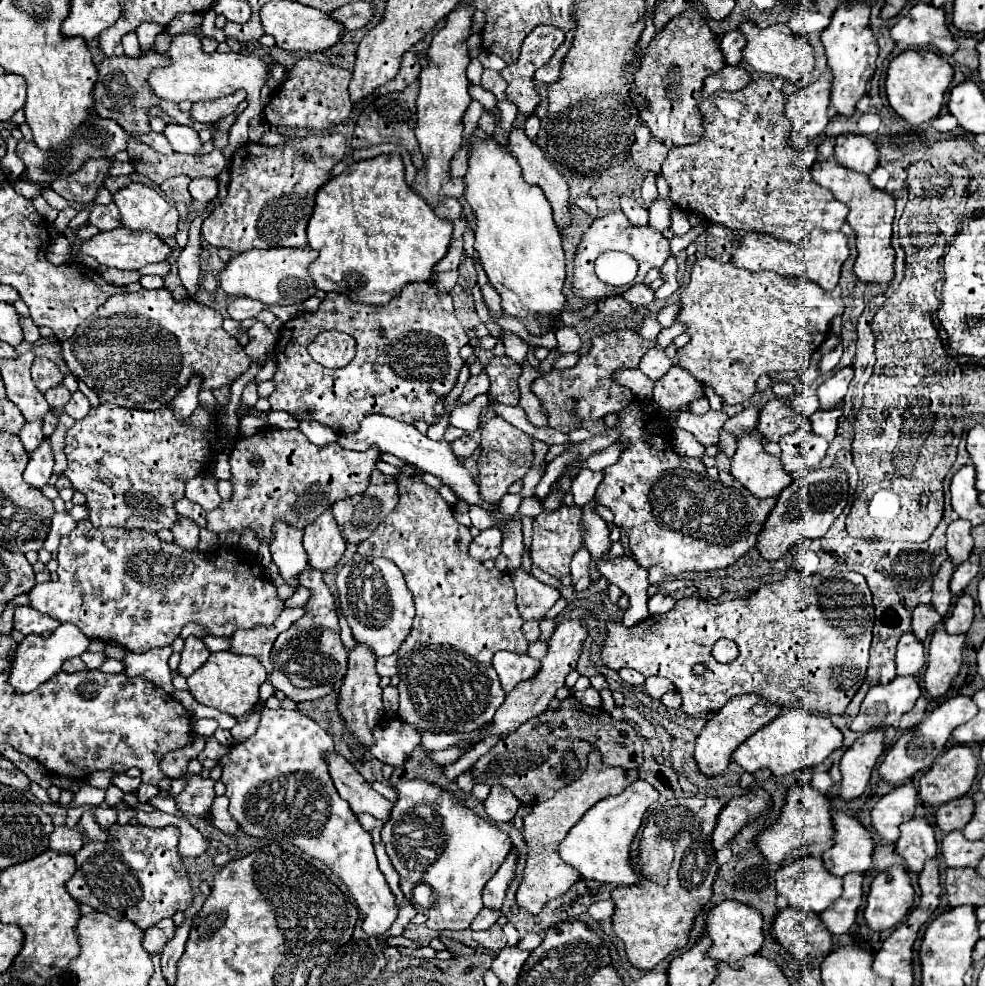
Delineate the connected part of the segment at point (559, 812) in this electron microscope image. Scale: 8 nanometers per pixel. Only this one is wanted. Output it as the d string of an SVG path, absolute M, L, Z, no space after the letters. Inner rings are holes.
M593 750L589 754L587 768L573 782L569 782L567 786L557 790L557 794L551 800L545 800L545 802L533 806L533 812L523 818L523 836L529 844L529 858L527 858L523 882L517 890L519 906L523 906L531 914L537 914L551 898L565 894L581 878L581 874L577 870L573 870L573 866L569 866L567 862L561 860L559 842L565 840L567 832L581 820L581 816L591 806L601 802L601 798L617 796L619 790L621 788L625 790L627 784L631 784L627 780L627 770L601 762L601 752Z

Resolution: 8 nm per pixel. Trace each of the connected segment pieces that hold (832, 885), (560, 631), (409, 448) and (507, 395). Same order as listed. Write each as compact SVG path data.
M805 856L793 862L787 862L777 870L775 880L777 880L777 892L789 900L789 906L809 908L815 914L823 912L829 904L833 904L843 890L843 878L829 874L829 870L825 870L821 862L821 856Z
M567 620L567 622L561 622L555 628L555 634L549 640L549 654L541 660L541 670L539 670L537 678L531 678L531 680L521 682L513 692L507 694L503 706L497 710L493 722L487 726L483 738L491 736L491 734L505 736L507 732L517 730L519 724L527 722L531 716L537 716L537 714L545 712L547 706L549 706L549 702L555 698L555 692L565 684L567 674L575 670L577 660L579 660L579 654L581 654L581 646L587 640L587 634L589 634L589 628L587 628L587 624L583 620Z
M371 414L371 416L367 416L367 418L361 422L361 430L359 430L359 432L339 436L339 444L345 446L345 448L349 448L349 450L367 450L369 446L379 446L381 452L389 452L389 454L393 454L393 456L397 456L397 458L403 458L403 460L407 460L409 464L417 466L419 470L437 476L437 478L441 480L441 484L443 484L443 486L449 486L449 488L455 492L455 496L457 496L459 500L467 502L469 506L481 506L483 510L487 510L487 512L493 516L493 520L495 520L497 524L505 526L505 524L513 518L513 516L509 516L509 514L503 514L503 512L499 510L499 504L483 502L477 482L475 482L473 476L469 474L469 470L463 466L463 462L453 454L449 442L445 442L445 440L435 442L435 440L427 438L425 434L421 434L413 424L397 422L397 420L389 418L389 416Z
M493 356L485 364L485 370L491 378L489 398L507 406L517 406L519 404L517 378L521 376L521 366L517 366L517 362L513 362L509 356Z

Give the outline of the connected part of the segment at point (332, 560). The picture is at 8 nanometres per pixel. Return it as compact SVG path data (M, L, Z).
M331 508L325 510L325 514L321 514L311 526L305 526L305 536L303 536L303 546L305 546L305 552L309 554L309 564L317 570L327 570L327 568L333 568L339 558L343 556L345 552L345 538L341 536L341 528L335 524L335 518L331 514Z

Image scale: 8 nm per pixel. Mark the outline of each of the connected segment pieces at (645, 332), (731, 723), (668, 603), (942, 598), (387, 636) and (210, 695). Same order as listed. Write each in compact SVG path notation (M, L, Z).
M651 312L651 314L647 314L645 318L643 318L643 324L641 324L641 328L639 328L639 334L645 338L645 340L655 340L657 338L657 334L661 332L661 324L659 324L659 320L657 320L657 312Z
M743 694L731 698L719 712L713 714L713 718L705 724L701 734L697 736L695 744L695 760L699 764L699 770L705 776L719 776L727 770L733 752L757 730L767 726L771 720L775 720L781 714L781 708L777 704L769 704L757 694Z
M666 595L666 599L649 599L649 613L650 615L664 614L673 608L675 602L676 601L670 595Z
M947 558L943 564L941 564L941 568L939 568L939 574L935 576L935 580L933 580L933 600L931 600L931 604L933 604L933 608L939 612L939 614L947 614L949 612L949 606L951 606L951 598L953 598L953 594L951 594L951 590L949 590L949 580L951 580L951 576L953 576L953 562L951 562L951 558Z
M355 554L337 572L337 590L343 614L353 630L355 640L371 646L377 656L389 656L397 652L401 642L409 636L415 616L413 596L405 584L401 570L391 560L365 558Z
M227 650L227 652L213 652L209 660L187 678L187 684L189 692L195 696L197 702L239 718L259 702L259 686L265 680L267 670L257 658L233 654Z

